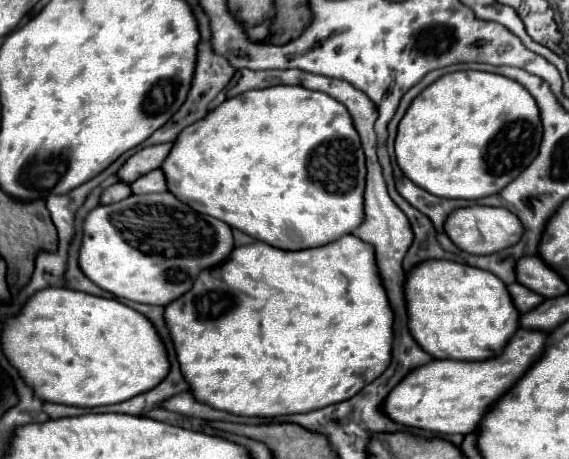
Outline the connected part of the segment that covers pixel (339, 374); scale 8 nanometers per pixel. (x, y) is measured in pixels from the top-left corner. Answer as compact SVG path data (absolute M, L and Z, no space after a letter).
M353 234L319 248L307 248L297 252L279 250L267 246L265 242L237 246L229 254L227 264L223 262L221 266L203 270L197 282L193 284L193 290L189 290L189 294L183 294L181 298L177 298L177 302L171 302L165 308L165 320L173 336L177 358L181 362L181 372L189 382L195 398L209 406L215 406L217 410L225 410L237 416L273 418L273 416L287 416L299 412L313 412L329 404L349 400L353 394L363 390L369 382L373 382L385 372L385 366L389 366L389 358L393 350L393 310L389 306L385 288L381 286L381 278L377 278L377 266L373 266L373 246L361 242L361 238L353 238Z

